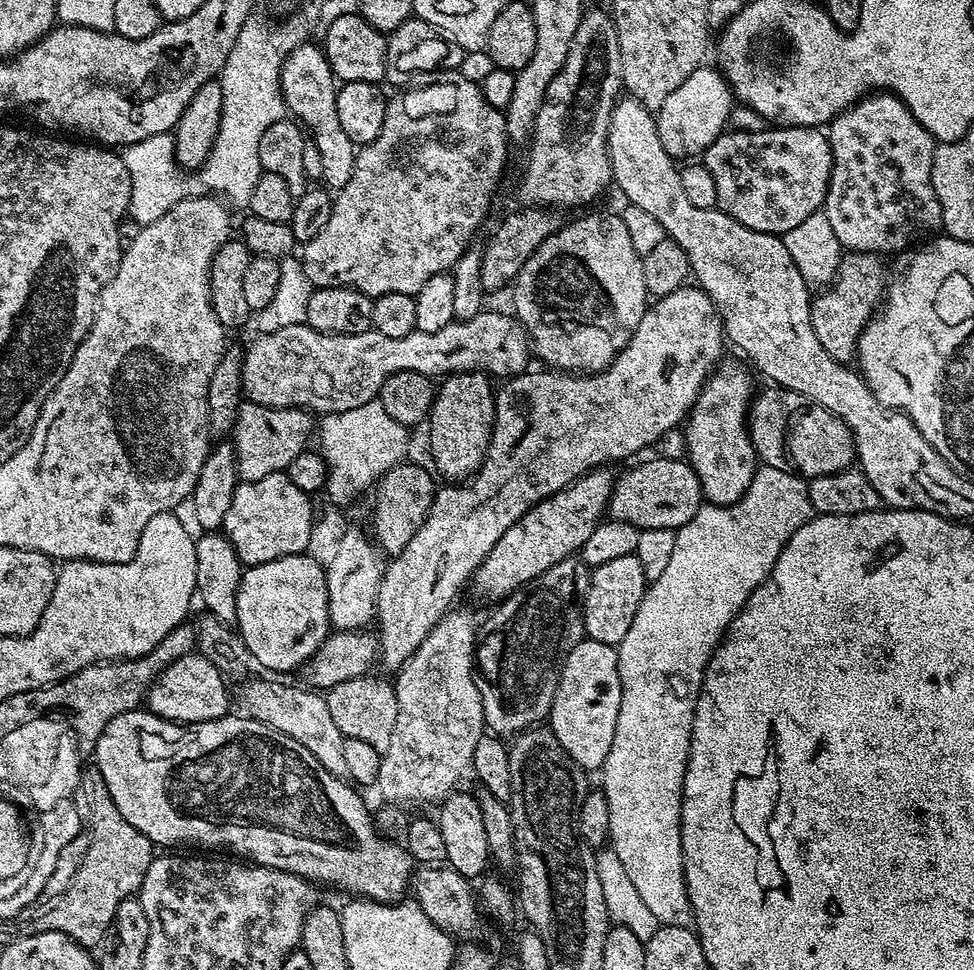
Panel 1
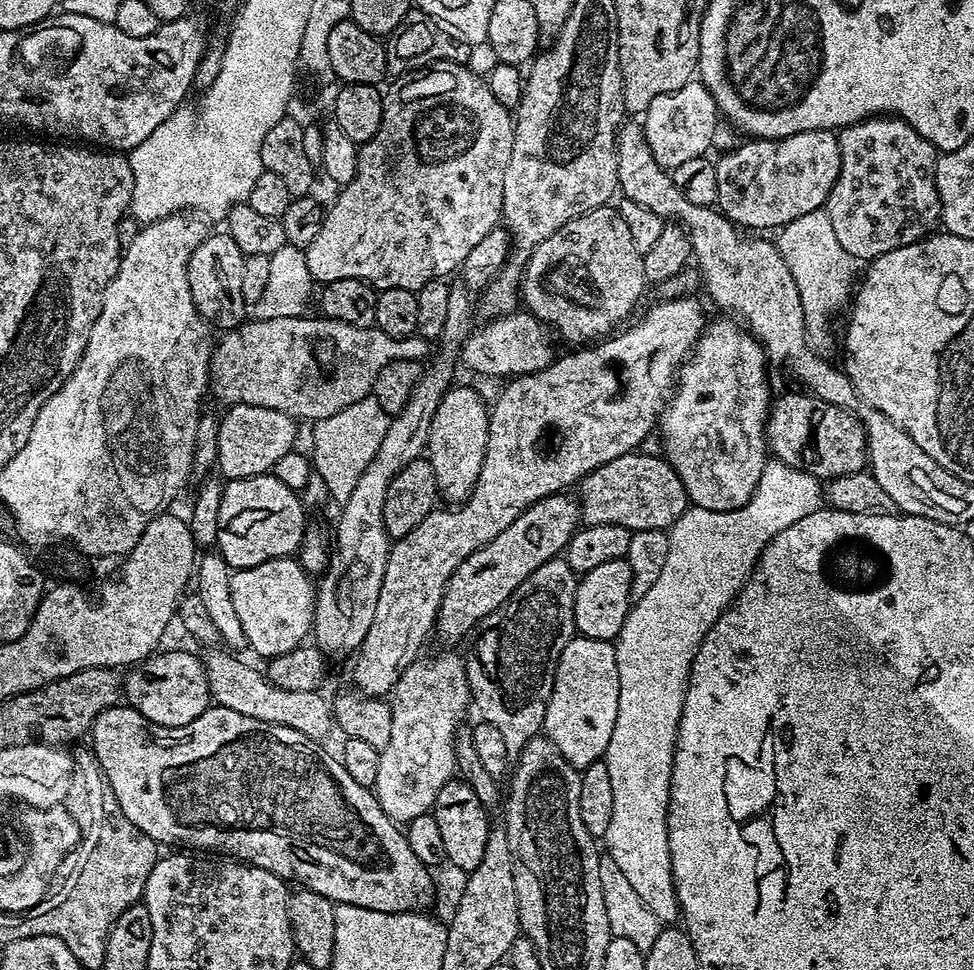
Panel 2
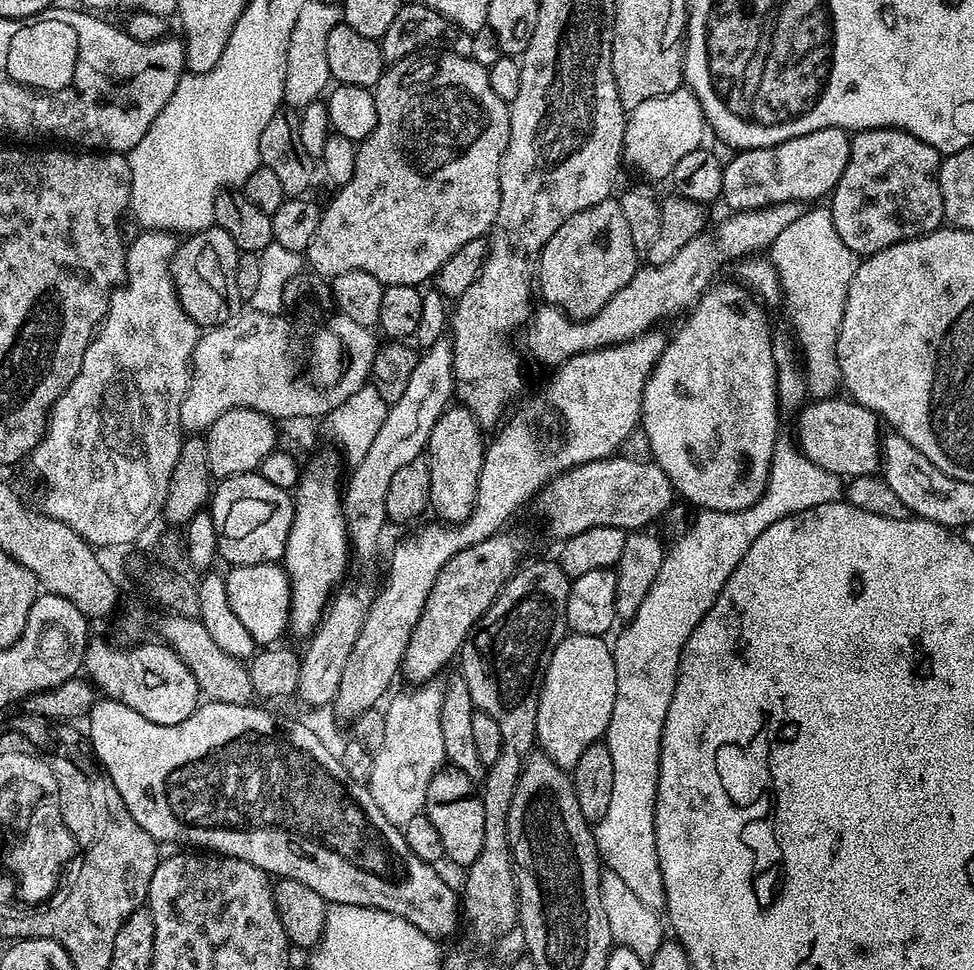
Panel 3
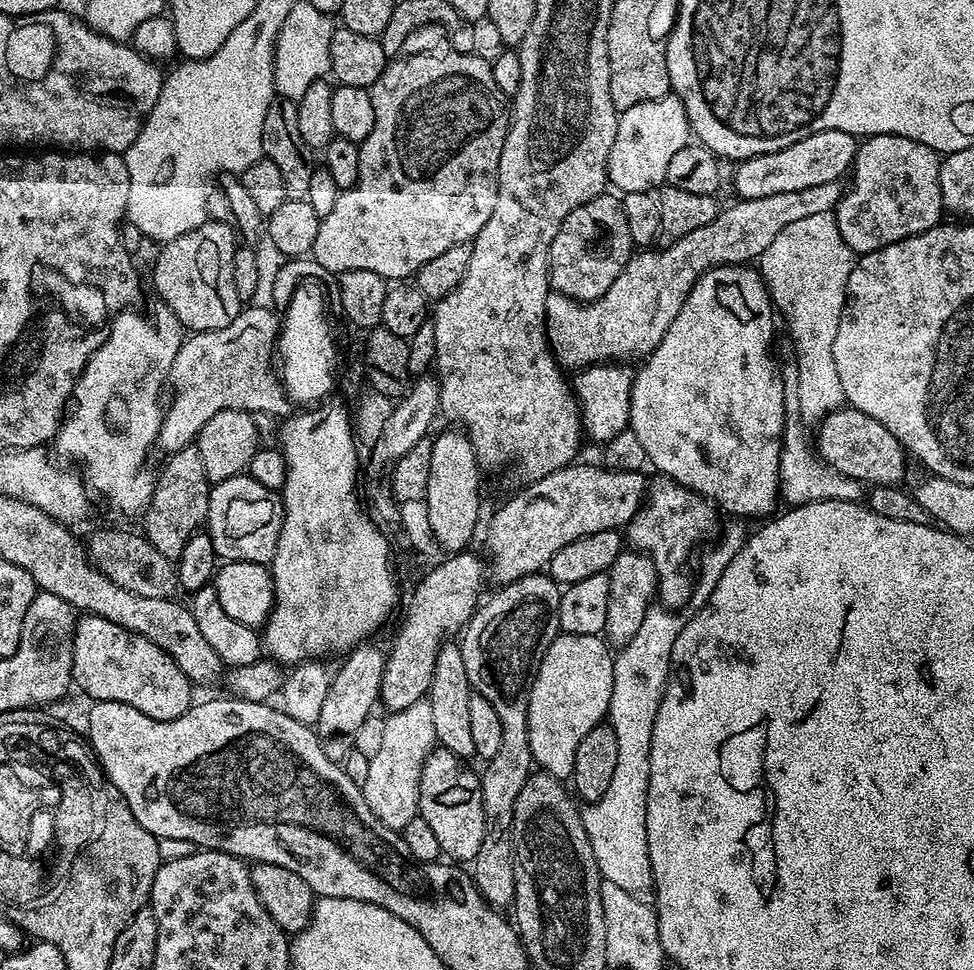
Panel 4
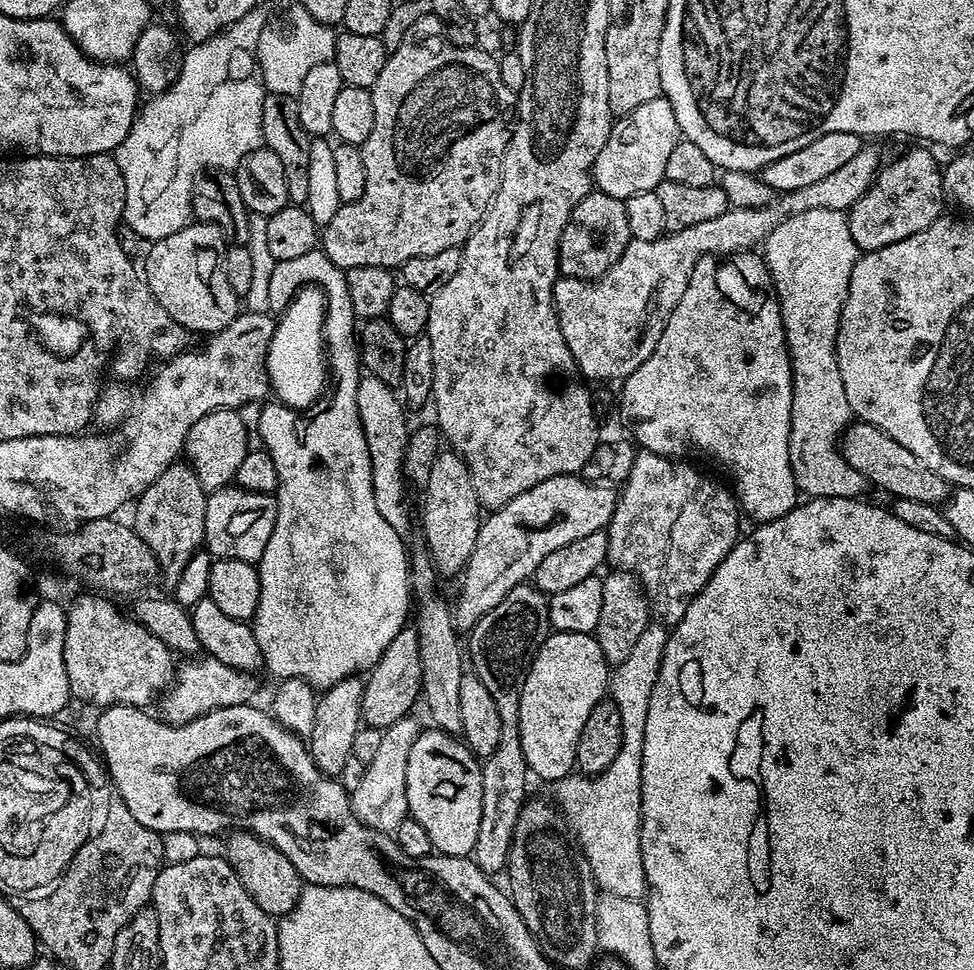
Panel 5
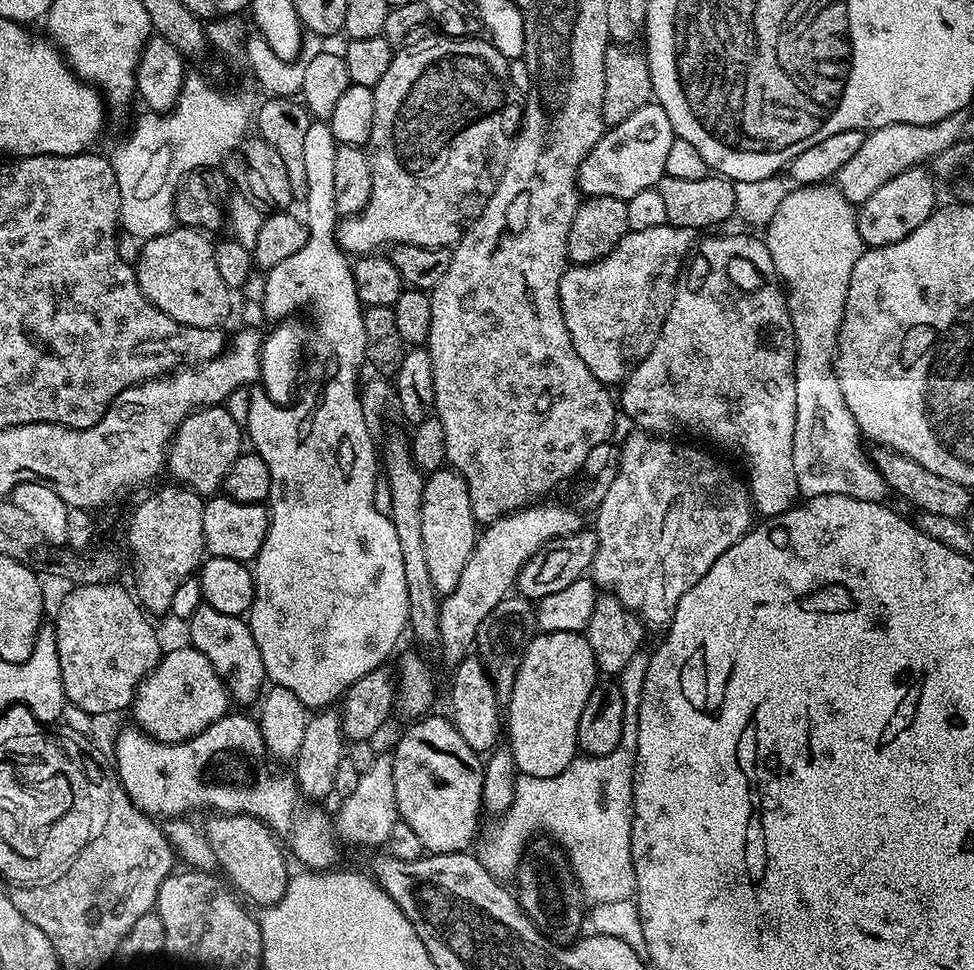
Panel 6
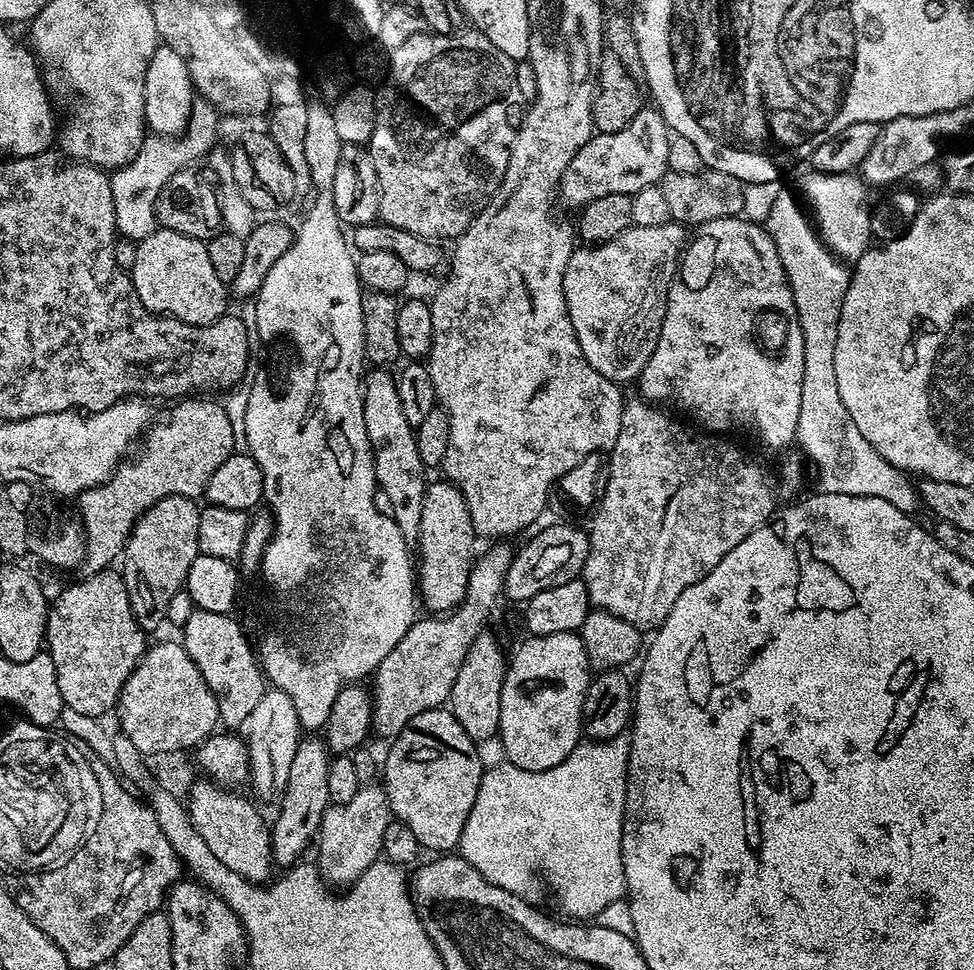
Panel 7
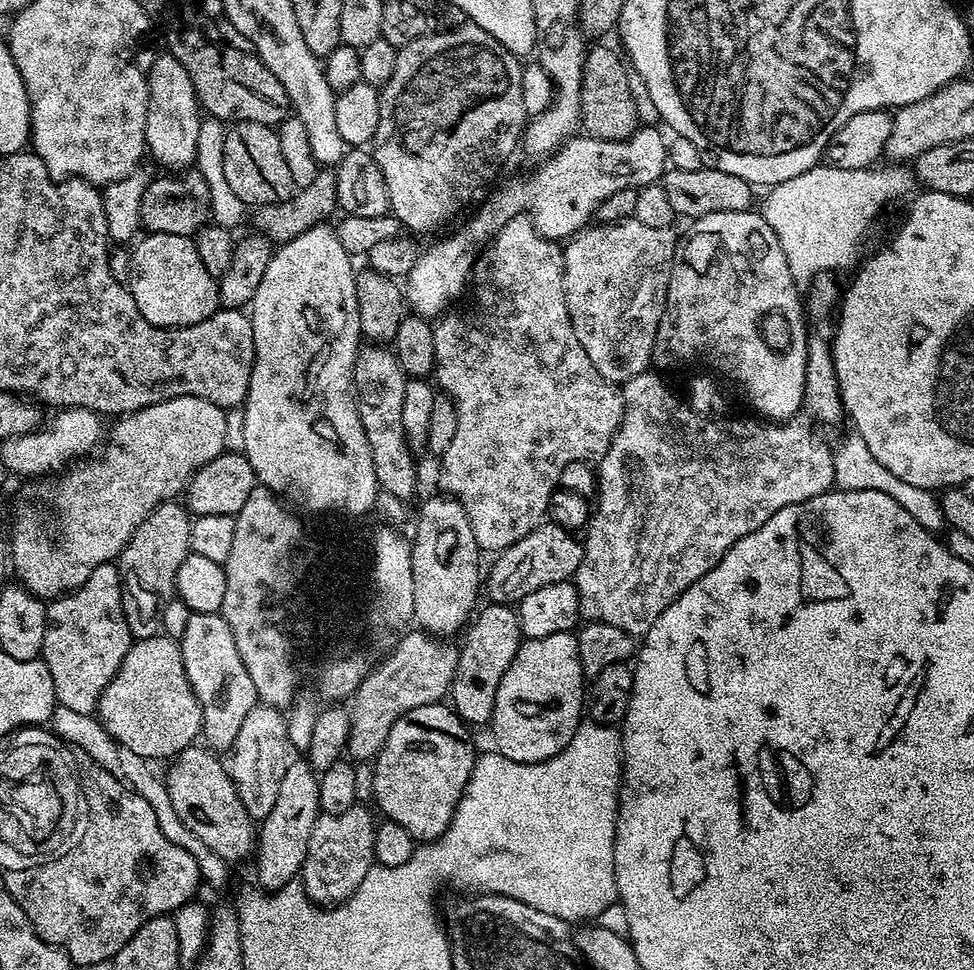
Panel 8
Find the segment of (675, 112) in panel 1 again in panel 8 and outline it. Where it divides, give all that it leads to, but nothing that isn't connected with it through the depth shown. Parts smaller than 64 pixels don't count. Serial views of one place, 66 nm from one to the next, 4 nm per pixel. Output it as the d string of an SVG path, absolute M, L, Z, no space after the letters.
M640 126L625 140L596 140L587 134L577 134L551 154L545 155L537 163L541 164L525 180L512 180L505 188L498 189L473 214L472 221L468 224L468 232L456 232L453 236L448 236L445 240L430 245L425 252L423 249L417 255L414 266L408 271L406 277L406 283L408 283L408 288L406 284L406 300L411 311L415 315L425 318L439 317L451 305L448 304L451 300L456 300L463 294L467 284L469 287L470 264L468 268L468 260L475 261L477 259L478 248L476 252L476 244L480 244L479 246L487 245L492 237L500 233L502 226L506 226L514 217L523 216L529 212L532 223L535 224L542 236L548 240L564 242L575 236L595 217L598 206L602 202L606 202L606 198L610 198L610 194L618 194L618 190L623 188L639 190L648 184L657 183L663 177L668 164L668 146L665 137L660 137L659 130L660 128L656 126Z

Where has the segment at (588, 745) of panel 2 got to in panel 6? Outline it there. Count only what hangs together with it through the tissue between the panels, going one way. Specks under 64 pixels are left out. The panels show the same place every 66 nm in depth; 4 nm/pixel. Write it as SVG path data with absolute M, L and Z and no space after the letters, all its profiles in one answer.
M540 632L529 639L520 660L518 678L514 678L514 690L506 701L506 748L514 758L519 775L554 778L576 759L579 718L597 683L598 669L594 650L590 650L590 642L584 632Z

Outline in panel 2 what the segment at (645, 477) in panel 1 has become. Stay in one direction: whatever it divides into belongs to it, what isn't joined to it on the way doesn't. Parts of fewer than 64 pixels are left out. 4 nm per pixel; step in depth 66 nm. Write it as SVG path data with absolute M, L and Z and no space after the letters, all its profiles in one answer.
M641 451L627 452L586 474L578 485L584 524L617 524L633 532L669 529L690 506L682 478L663 455L650 457Z

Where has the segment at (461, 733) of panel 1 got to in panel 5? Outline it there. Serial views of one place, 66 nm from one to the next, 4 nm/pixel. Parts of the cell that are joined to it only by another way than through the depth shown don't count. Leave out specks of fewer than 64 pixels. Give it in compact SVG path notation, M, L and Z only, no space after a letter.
M409 714L398 722L394 722L394 726L383 729L382 742L374 759L366 765L358 790L350 793L354 814L366 826L379 832L395 833L398 822L409 819L408 803L406 802L406 758L410 758L410 746L417 740L422 731L422 725L414 717L415 715Z

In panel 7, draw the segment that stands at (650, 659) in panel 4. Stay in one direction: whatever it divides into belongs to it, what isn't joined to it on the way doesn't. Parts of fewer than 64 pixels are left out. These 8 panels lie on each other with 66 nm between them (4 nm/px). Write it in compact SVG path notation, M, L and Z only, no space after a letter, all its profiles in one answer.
M627 731L609 740L585 739L576 745L570 754L558 765L550 770L531 772L522 770L518 766L507 762L499 762L485 771L482 782L478 786L478 798L474 798L474 806L470 810L470 818L466 818L466 826L462 830L462 838L458 845L459 855L464 857L474 870L482 874L482 878L489 880L494 886L502 886L502 890L510 890L514 895L526 901L536 902L536 899L549 888L556 895L560 908L568 918L575 918L580 922L588 922L610 902L618 902L626 896L626 874L622 870L622 826L624 825L624 807L626 806L626 790L628 789L628 755L630 754L631 735Z

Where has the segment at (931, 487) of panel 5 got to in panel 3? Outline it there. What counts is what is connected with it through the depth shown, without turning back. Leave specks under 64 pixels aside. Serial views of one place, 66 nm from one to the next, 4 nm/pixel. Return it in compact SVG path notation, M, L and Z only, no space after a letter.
M851 398L813 399L795 417L800 431L798 447L814 466L841 478L875 476L882 468L882 429L876 413Z

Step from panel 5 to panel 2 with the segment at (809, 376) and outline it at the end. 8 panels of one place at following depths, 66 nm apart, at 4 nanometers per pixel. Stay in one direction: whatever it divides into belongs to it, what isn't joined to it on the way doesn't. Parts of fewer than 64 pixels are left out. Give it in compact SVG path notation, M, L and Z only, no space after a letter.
M824 208L802 214L802 218L794 218L794 222L779 229L778 236L780 253L782 258L786 258L786 266L790 266L790 274L794 274L794 282L802 298L802 314L808 339L812 341L813 348L828 350L824 348L832 344L832 315L844 303L847 305L853 295L854 281L858 276L857 261L846 254L846 249L838 242L834 226L830 226L830 214Z

